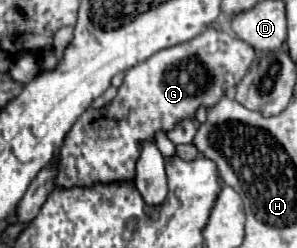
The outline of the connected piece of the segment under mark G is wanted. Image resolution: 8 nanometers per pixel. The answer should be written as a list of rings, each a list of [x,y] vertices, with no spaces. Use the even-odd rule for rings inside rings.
[[[208,28],[190,42],[158,50],[146,62],[126,72],[118,96],[104,110],[86,110],[68,132],[58,154],[58,186],[90,186],[94,182],[132,180],[138,142],[154,140],[158,130],[172,130],[182,118],[194,118],[198,106],[214,106],[228,88],[236,86],[256,60],[246,42]]]

